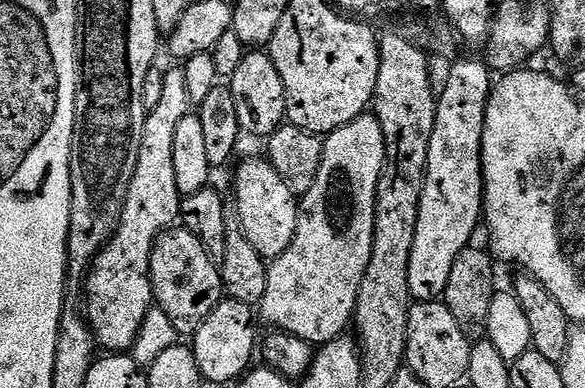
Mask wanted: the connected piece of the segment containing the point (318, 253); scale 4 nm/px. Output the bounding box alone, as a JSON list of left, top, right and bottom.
[260,114,388,346]

